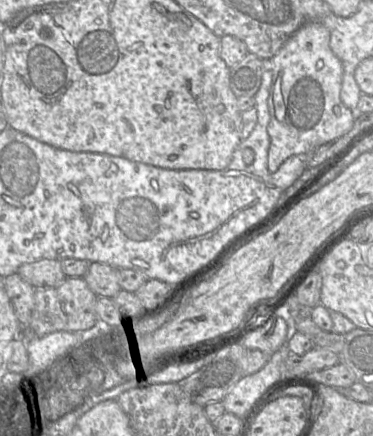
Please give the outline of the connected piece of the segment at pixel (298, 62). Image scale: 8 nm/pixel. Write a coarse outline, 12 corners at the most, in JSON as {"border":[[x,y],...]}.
{"border":[[321,21],[271,58],[268,169],[349,132]]}

